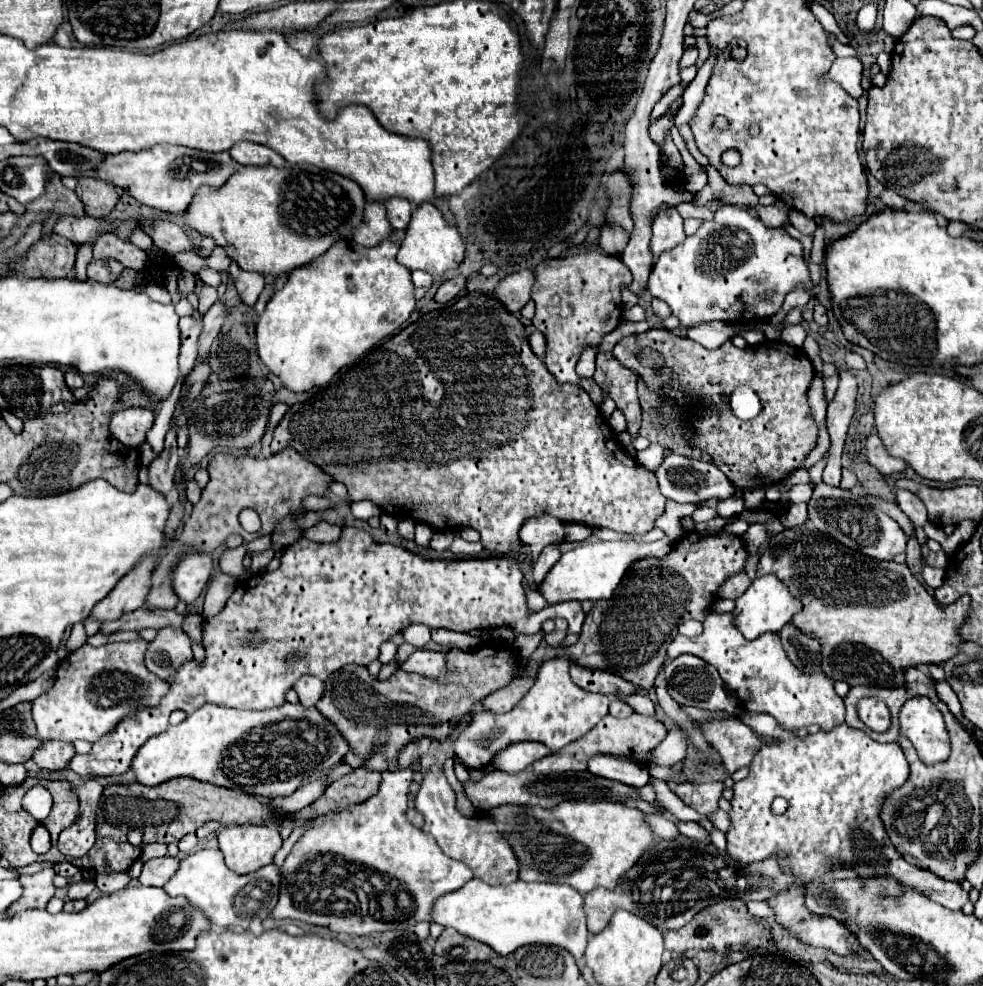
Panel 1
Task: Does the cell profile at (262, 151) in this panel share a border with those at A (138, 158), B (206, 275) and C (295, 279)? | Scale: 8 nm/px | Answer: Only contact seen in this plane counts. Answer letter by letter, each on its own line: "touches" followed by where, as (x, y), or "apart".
A: touches (233, 159)
B: apart
C: apart

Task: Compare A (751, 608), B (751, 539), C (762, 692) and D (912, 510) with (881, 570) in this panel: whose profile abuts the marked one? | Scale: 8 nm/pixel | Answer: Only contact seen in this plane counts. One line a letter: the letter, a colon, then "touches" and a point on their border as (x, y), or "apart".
A: touches (788, 589)
B: touches (763, 544)
C: touches (828, 676)
D: apart

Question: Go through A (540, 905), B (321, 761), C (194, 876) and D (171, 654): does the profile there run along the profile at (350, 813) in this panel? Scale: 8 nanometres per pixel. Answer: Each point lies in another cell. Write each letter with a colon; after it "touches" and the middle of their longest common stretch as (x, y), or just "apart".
A: touches (446, 894)
B: apart
C: touches (279, 890)
D: apart

